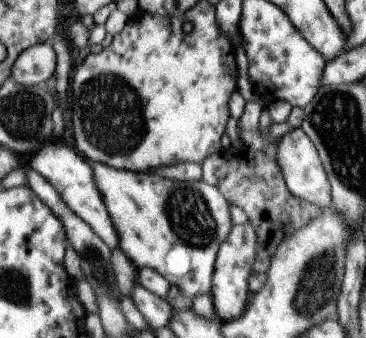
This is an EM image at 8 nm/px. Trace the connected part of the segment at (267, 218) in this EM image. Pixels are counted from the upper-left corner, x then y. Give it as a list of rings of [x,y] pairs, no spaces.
[[[229,146],[210,154],[200,162],[201,180],[214,186],[227,204],[237,205],[248,218],[256,234],[256,255],[251,272],[247,277],[247,288],[252,294],[257,292],[267,278],[267,271],[276,250],[276,246],[292,231],[320,216],[321,208],[298,198],[293,202],[293,195],[287,190],[282,172],[273,157],[273,151],[253,151],[245,146],[236,150]]]

